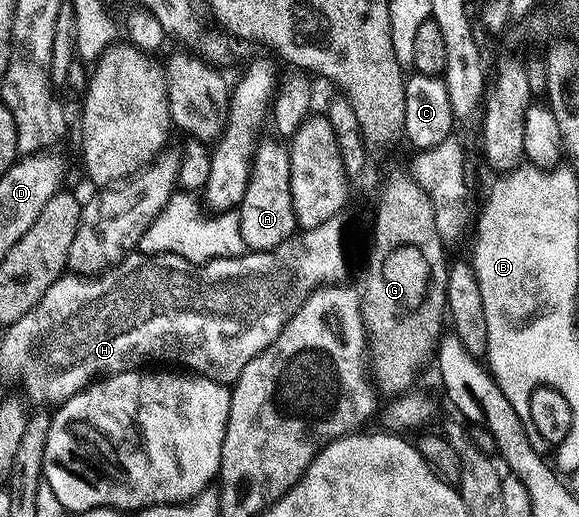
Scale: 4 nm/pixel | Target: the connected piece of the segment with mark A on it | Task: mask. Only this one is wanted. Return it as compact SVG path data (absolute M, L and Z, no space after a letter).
M266 139L263 143L261 140L255 146L250 160L250 180L237 208L240 237L244 237L244 245L251 251L270 251L288 241L296 231L290 184L290 153L285 142L274 139Z

